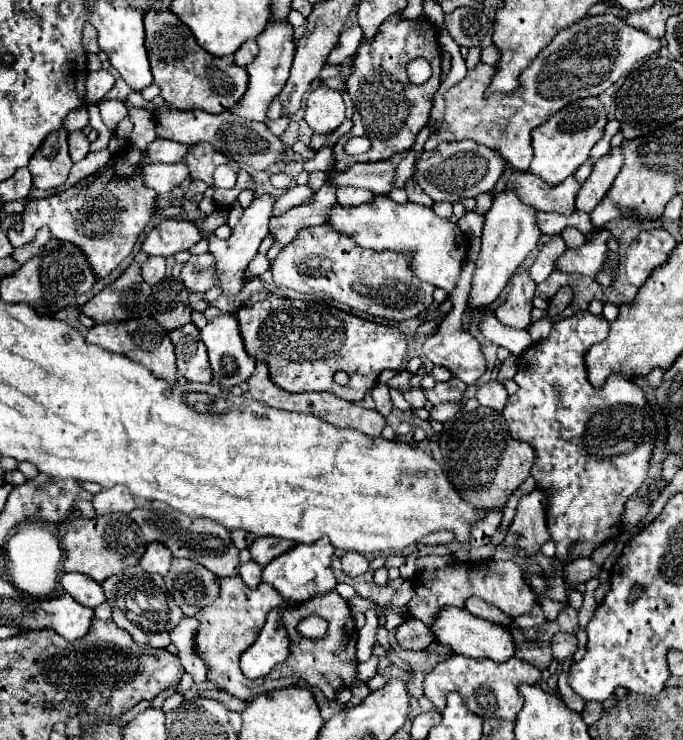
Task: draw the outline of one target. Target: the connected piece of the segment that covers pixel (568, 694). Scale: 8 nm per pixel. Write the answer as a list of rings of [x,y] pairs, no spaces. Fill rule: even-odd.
[[[571,656],[563,663],[563,669],[558,678],[557,691],[562,700],[570,709],[581,713],[584,709],[586,701],[577,695],[573,689],[571,689],[567,681],[568,671],[571,668],[573,662],[573,657]]]

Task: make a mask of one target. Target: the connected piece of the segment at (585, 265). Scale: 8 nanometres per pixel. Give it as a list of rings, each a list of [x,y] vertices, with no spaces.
[[[599,229],[591,237],[591,241],[587,241],[585,245],[577,249],[565,249],[563,255],[555,261],[555,269],[563,273],[581,273],[581,275],[595,277],[597,271],[601,271],[605,263],[605,253],[607,253],[605,241],[607,239],[609,239],[609,233]]]

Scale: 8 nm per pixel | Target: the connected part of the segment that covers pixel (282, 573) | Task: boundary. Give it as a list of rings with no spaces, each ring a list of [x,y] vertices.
[[[323,537],[311,545],[295,545],[263,567],[263,581],[271,583],[281,593],[281,597],[285,597],[285,601],[289,601],[289,603],[301,603],[317,593],[327,593],[327,591],[335,589],[335,585],[337,585],[335,575],[331,571],[333,551],[335,549],[327,541],[327,537]]]

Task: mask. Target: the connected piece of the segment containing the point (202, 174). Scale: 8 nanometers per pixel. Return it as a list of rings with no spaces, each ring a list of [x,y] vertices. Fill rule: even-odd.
[[[199,143],[189,147],[189,153],[185,157],[185,165],[189,167],[189,173],[193,179],[201,179],[205,183],[213,183],[213,171],[221,164],[228,164],[235,169],[235,162],[213,149],[209,143]]]

